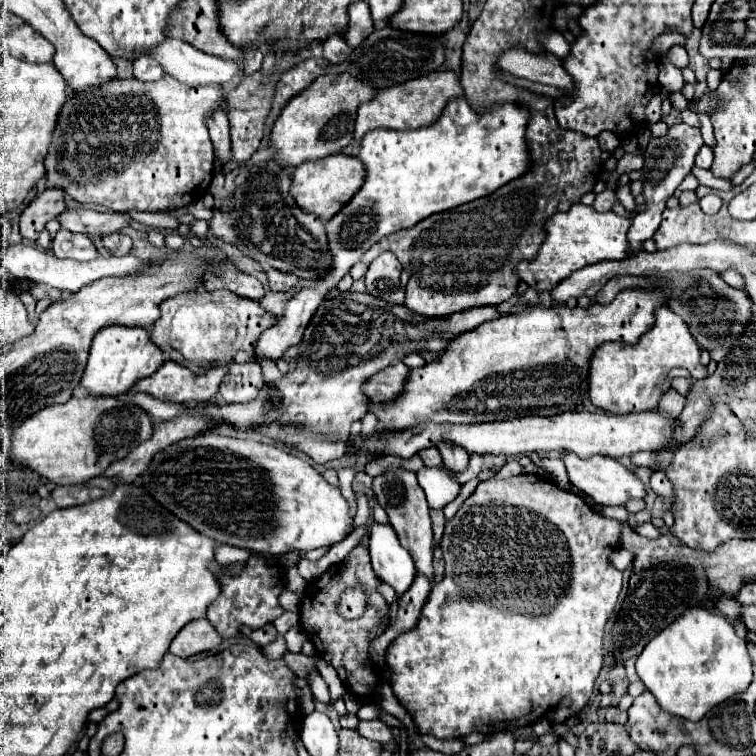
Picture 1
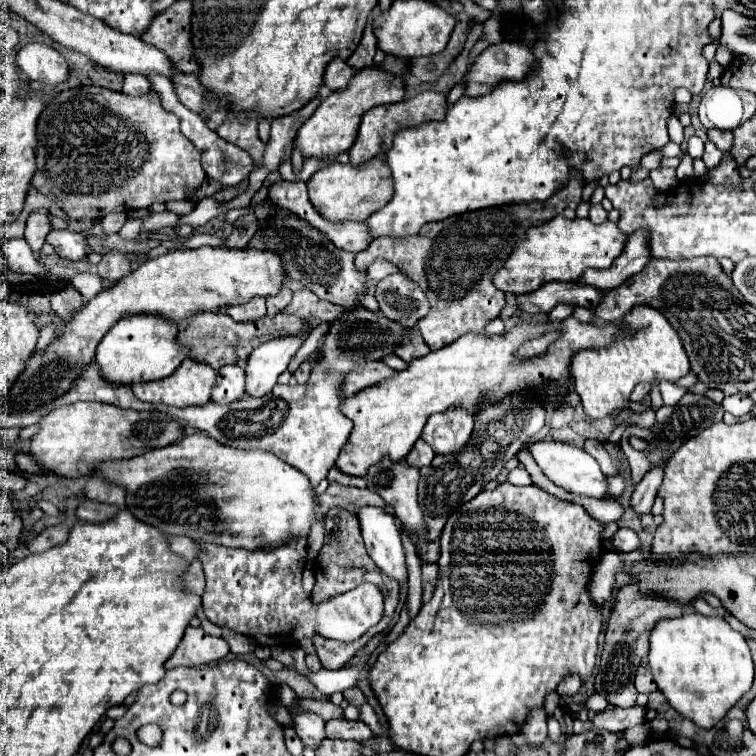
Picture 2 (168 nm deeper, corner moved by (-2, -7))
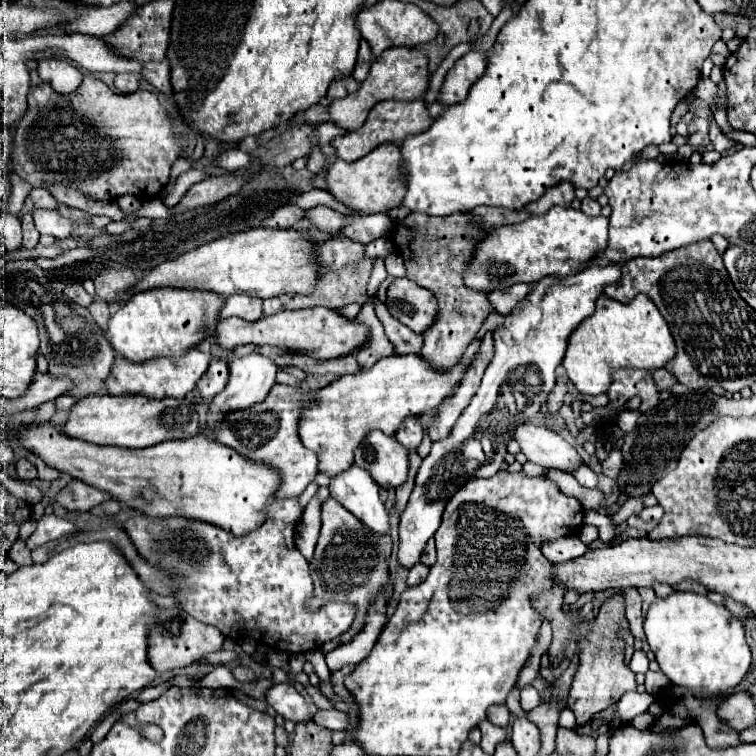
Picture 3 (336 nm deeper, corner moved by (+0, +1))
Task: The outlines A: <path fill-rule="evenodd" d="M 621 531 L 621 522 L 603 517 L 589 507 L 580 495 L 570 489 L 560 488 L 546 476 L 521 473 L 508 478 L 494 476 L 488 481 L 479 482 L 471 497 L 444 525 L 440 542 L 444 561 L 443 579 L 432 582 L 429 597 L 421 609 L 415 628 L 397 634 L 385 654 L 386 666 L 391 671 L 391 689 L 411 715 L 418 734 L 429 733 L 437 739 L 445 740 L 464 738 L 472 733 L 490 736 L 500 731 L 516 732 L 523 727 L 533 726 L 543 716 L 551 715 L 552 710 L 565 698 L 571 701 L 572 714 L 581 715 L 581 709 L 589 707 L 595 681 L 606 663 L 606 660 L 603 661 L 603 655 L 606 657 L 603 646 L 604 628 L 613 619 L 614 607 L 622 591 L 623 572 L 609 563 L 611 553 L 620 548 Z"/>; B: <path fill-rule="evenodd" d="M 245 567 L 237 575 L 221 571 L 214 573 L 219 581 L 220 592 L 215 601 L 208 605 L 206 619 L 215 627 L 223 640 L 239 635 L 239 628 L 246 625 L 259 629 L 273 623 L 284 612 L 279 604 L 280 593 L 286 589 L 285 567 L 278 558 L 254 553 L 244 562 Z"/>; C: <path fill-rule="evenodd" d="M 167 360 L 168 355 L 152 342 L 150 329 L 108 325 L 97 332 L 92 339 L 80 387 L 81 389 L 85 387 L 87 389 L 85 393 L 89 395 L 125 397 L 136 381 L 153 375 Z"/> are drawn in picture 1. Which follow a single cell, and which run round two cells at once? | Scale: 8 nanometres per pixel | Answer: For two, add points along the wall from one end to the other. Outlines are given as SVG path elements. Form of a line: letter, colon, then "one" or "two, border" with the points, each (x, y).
A: one
B: one
C: one

